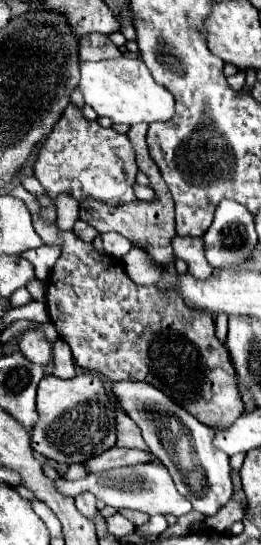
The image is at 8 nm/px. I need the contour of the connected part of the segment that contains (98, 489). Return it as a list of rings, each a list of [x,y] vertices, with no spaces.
[[[137,464],[137,466],[125,466],[125,468],[113,468],[113,470],[105,470],[99,474],[89,474],[83,480],[65,480],[65,478],[57,478],[53,480],[57,490],[65,496],[79,496],[81,492],[91,492],[95,494],[99,500],[103,500],[107,506],[113,506],[117,510],[121,508],[133,508],[133,510],[141,510],[147,514],[173,514],[173,516],[183,516],[191,510],[191,502],[187,498],[183,498],[167,468],[165,466],[157,466],[157,464]]]

